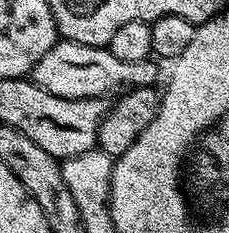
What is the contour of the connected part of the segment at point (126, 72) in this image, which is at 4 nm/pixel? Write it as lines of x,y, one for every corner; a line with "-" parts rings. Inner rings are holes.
61,38
50,49
50,53
46,53
46,57
42,57
38,65
34,65
30,79
46,89
46,93
54,93
54,97
99,99
107,96
107,91
112,91
115,87
131,89
153,86
157,82
155,65
157,66
151,58
118,61
118,57
114,57
114,53
110,53
107,47
82,45
78,41

